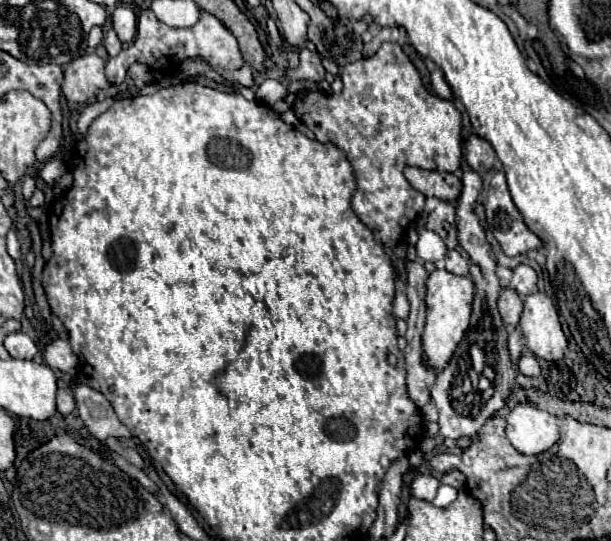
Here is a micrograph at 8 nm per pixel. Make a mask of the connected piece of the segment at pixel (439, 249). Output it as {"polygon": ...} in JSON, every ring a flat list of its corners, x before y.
{"polygon":[[422,230,420,238,415,245,417,256,422,260,430,260,430,262,438,262,446,256,446,244,444,240,432,232,432,230]]}

